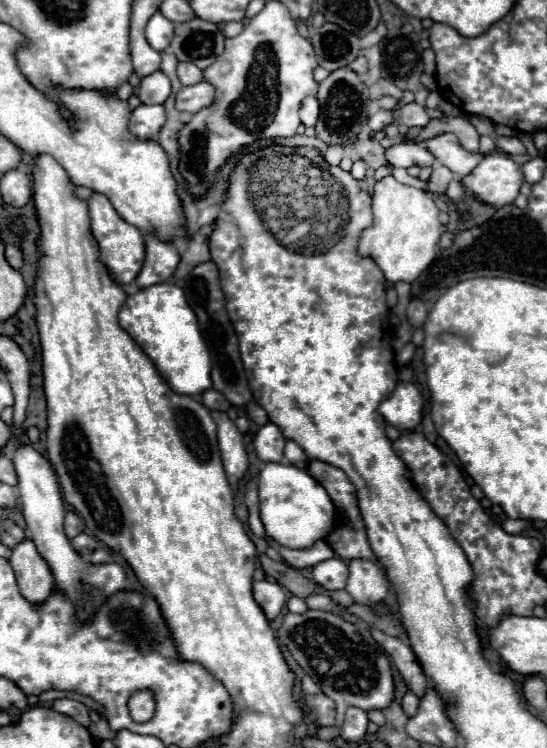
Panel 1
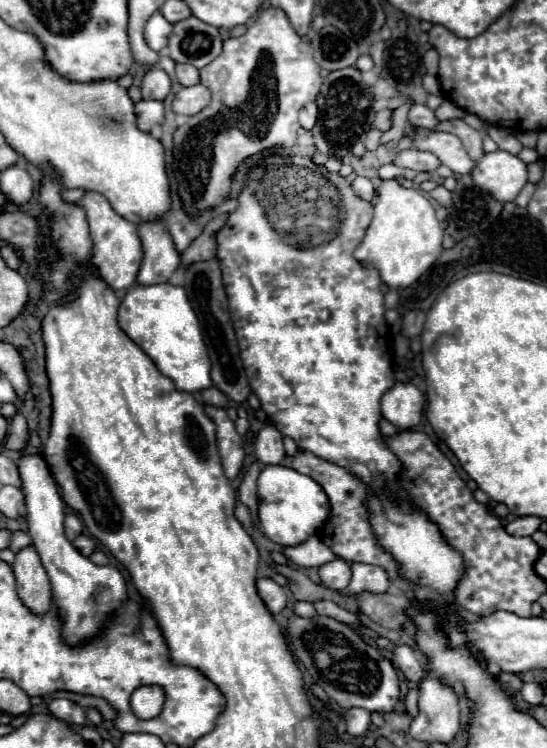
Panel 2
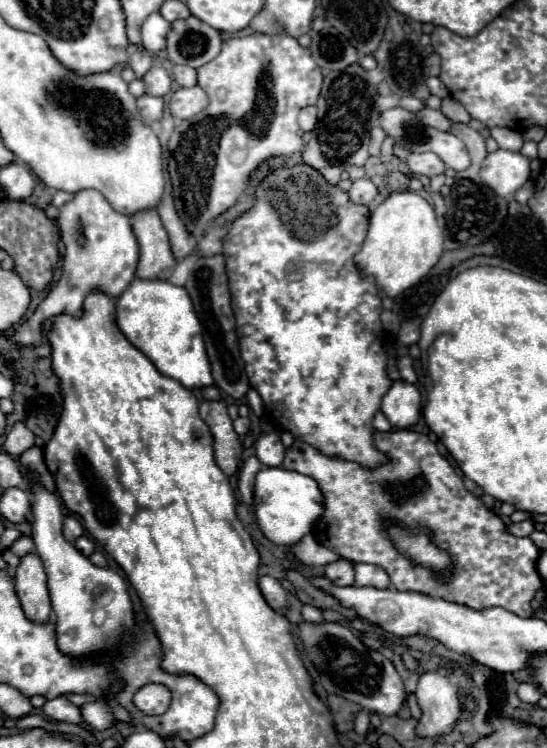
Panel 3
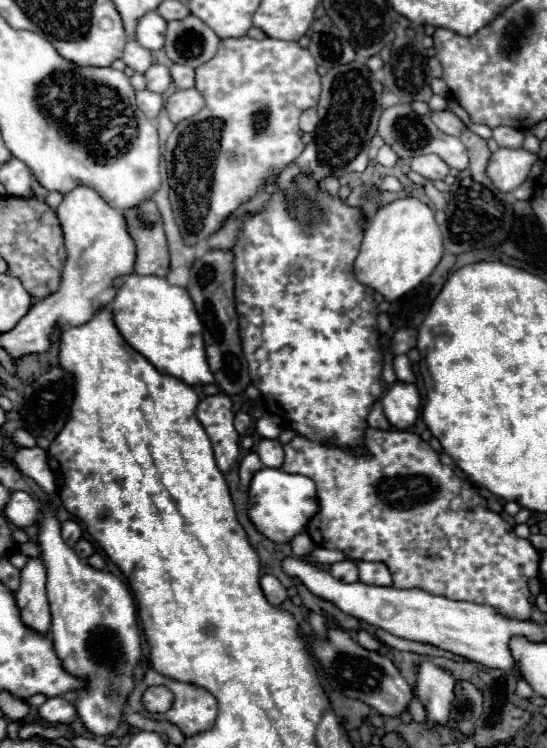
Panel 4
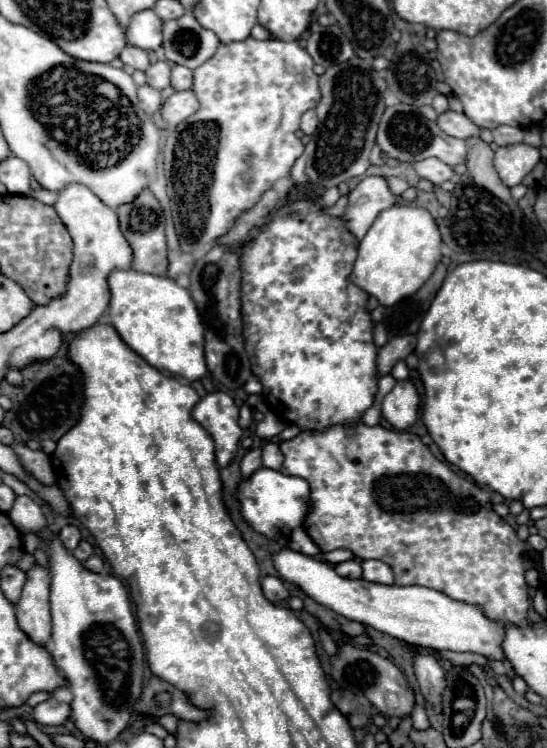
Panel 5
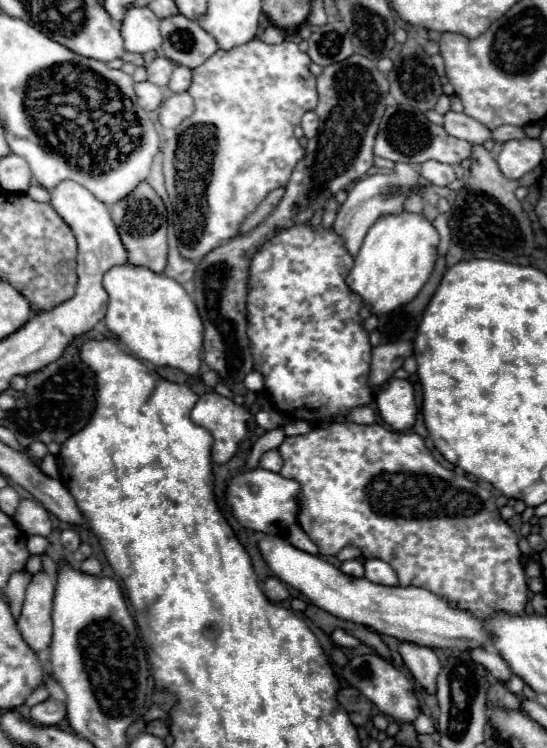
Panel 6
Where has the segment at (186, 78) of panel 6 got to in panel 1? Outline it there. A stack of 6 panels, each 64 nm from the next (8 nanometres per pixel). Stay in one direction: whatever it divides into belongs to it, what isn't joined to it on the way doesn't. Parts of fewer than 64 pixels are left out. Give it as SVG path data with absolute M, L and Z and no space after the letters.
M180 62L178 64L178 78L184 86L190 86L190 84L198 84L200 80L204 80L202 76L202 70L198 66L194 66L192 62Z

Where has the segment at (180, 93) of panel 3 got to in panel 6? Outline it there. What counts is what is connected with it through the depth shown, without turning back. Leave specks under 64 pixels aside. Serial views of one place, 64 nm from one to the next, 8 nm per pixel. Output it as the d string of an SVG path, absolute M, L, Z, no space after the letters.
M188 92L172 94L168 100L164 100L158 108L160 124L164 128L176 128L184 118L188 118L194 112L194 100Z

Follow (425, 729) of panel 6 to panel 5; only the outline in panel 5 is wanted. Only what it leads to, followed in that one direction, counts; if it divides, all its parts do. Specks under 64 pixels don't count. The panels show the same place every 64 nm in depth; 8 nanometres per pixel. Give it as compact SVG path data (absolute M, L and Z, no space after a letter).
M422 704L414 706L414 710L412 710L412 722L414 722L414 728L418 728L418 730L430 728L430 722L428 722L428 716L426 716L426 710L424 710Z

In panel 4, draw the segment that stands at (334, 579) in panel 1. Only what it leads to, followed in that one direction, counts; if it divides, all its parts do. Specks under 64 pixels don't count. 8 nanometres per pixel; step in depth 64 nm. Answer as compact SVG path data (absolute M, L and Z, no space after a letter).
M342 560L330 566L330 574L342 582L358 582L358 568L352 560Z

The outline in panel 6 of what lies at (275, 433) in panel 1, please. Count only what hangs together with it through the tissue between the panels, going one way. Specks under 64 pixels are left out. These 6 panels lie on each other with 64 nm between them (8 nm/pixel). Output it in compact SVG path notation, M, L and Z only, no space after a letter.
M268 450L264 452L262 460L260 460L260 466L266 468L266 470L272 470L272 472L280 472L282 468L282 456L278 450Z

